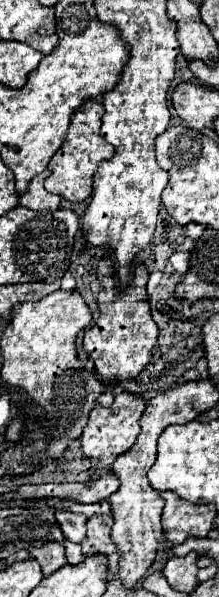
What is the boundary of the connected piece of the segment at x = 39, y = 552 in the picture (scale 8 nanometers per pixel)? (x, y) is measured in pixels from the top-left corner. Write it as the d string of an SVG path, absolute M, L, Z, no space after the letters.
M47 542L42 547L30 547L28 550L31 556L40 564L45 577L52 575L62 565L68 563L66 555L64 555L64 545L58 542Z

